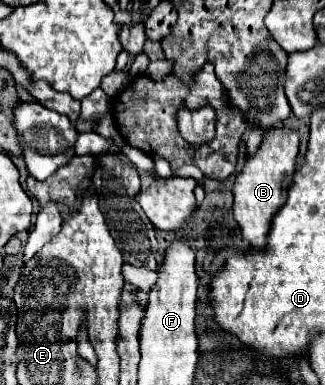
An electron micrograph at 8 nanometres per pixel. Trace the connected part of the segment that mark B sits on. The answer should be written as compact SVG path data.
M274 129L262 141L258 153L250 157L234 185L234 219L242 229L242 237L254 251L264 251L266 237L272 225L272 215L280 211L288 197L288 185L296 173L298 135L288 129Z

